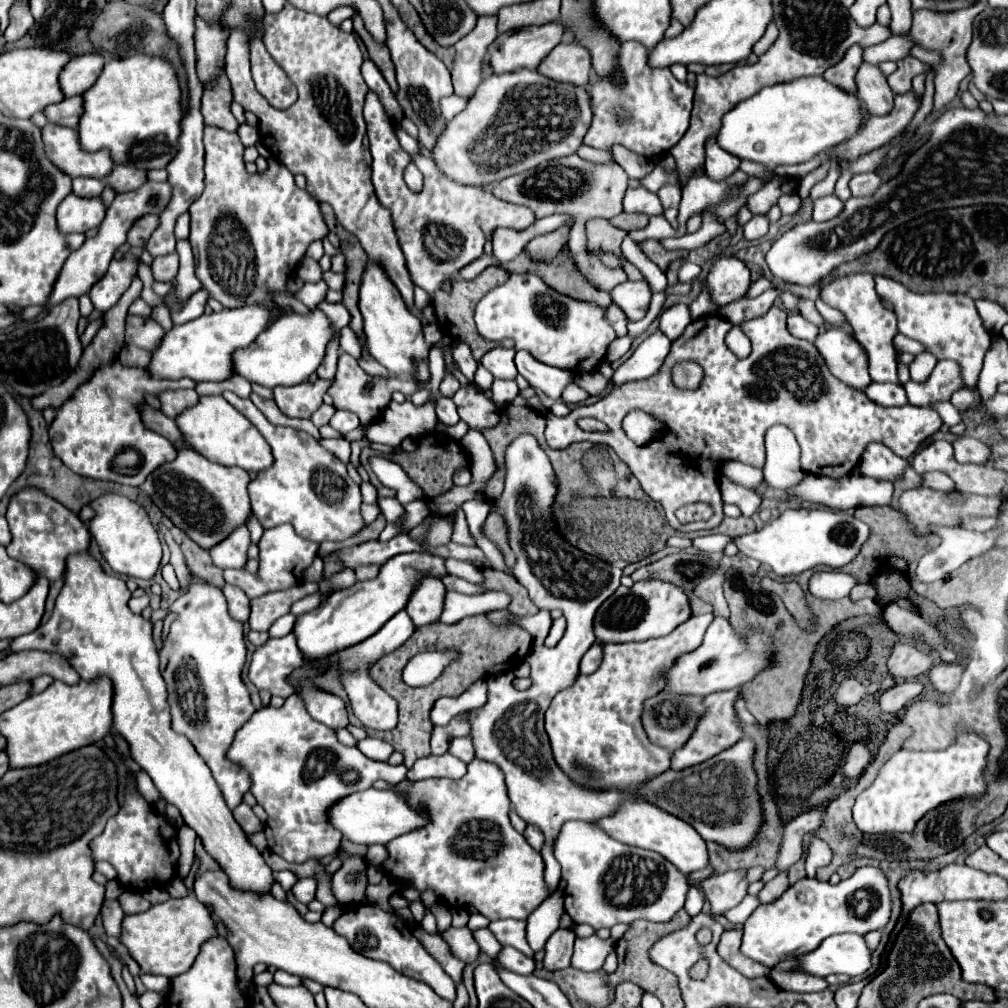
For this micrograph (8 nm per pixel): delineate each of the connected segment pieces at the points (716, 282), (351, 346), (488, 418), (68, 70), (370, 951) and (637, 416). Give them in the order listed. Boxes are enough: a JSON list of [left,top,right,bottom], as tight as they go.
[[706,256,752,308],[340,328,362,358],[452,386,500,432],[60,52,106,96],[334,904,456,1002],[622,410,660,446]]

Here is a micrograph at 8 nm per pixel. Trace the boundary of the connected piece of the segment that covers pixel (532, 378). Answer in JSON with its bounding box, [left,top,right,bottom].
[516,350,572,400]

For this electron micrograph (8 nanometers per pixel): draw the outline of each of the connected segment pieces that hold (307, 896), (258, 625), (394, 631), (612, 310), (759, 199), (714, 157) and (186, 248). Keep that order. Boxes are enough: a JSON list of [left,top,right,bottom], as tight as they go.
[[292,878,316,904],[250,582,318,630],[324,610,414,730],[608,304,628,336],[746,176,798,214],[706,139,740,180],[174,240,202,304]]

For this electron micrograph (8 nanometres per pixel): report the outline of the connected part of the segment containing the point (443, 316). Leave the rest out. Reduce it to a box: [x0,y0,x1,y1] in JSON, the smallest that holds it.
[432,266,514,362]

